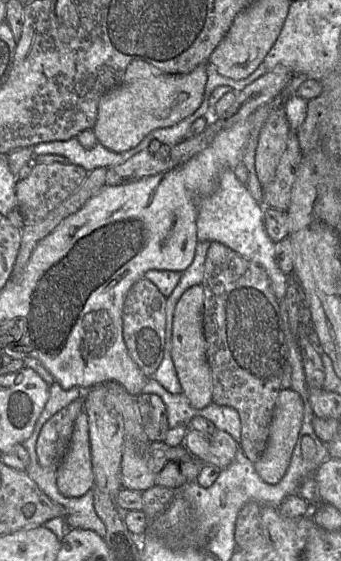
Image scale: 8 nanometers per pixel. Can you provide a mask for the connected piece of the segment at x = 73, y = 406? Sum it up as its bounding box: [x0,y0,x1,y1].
[36,399,83,467]

